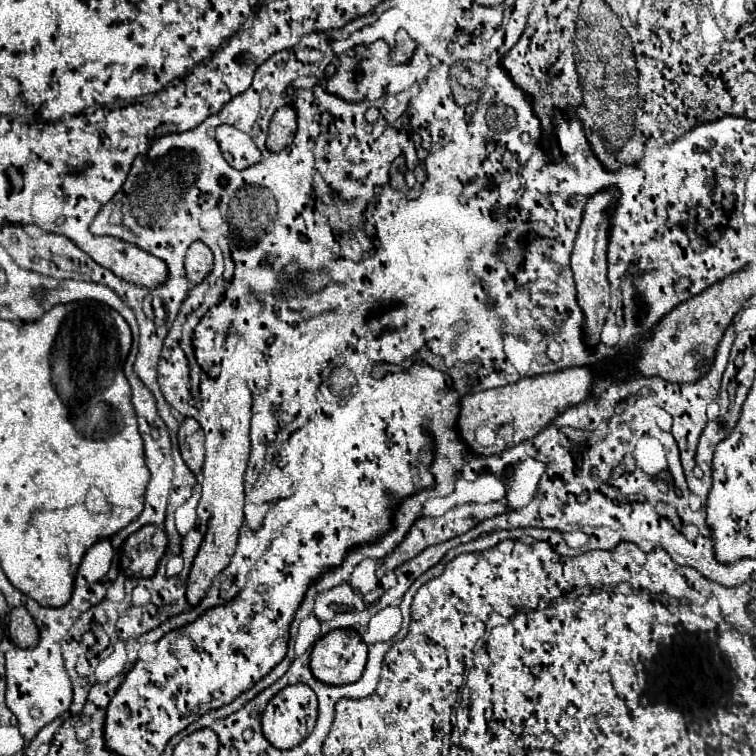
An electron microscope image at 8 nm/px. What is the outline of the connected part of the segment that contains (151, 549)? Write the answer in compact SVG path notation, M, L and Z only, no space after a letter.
M146 524L124 542L122 572L130 578L148 578L158 570L158 562L168 550L168 534L162 526Z

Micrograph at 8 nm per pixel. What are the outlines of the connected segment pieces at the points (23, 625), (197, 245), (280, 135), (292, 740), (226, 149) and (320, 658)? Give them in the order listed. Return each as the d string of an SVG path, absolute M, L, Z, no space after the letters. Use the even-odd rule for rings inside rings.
M16 606L10 610L8 634L10 634L10 640L20 648L30 648L40 642L40 632L36 628L36 622L24 606Z
M194 242L186 252L186 278L192 284L200 284L212 270L212 252L202 242Z
M282 106L280 110L276 110L276 114L270 122L266 148L270 152L284 150L292 142L294 132L296 132L296 114L294 114L292 106Z
M294 684L282 688L266 706L262 714L262 732L264 738L278 750L290 750L296 744L304 742L308 734L314 730L318 718L318 700L310 686L306 684Z
M226 124L218 126L214 140L218 142L224 160L232 168L242 170L260 160L260 150L252 142L252 138L234 126L226 126Z
M348 630L324 634L310 652L312 674L324 684L350 684L360 680L366 668L366 644Z

